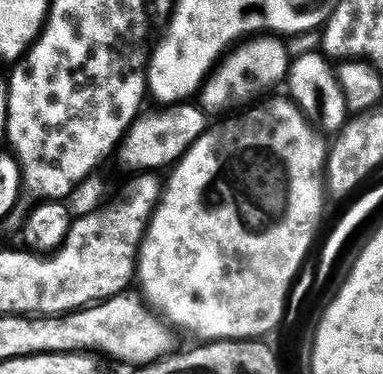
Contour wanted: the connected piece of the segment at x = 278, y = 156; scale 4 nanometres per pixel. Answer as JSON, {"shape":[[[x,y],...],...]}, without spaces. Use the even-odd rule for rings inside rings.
{"shape":[[[285,97],[286,99],[272,98],[258,101],[256,104],[250,105],[244,112],[234,113],[232,116],[218,121],[221,122],[218,126],[210,125],[206,129],[205,135],[181,157],[180,162],[172,167],[171,173],[173,175],[170,176],[169,183],[164,183],[162,196],[156,210],[153,211],[144,241],[140,245],[139,257],[136,259],[136,277],[139,279],[139,284],[141,280],[142,291],[140,290],[140,293],[143,295],[144,301],[174,331],[176,331],[175,329],[182,330],[183,333],[197,338],[193,340],[204,340],[205,342],[256,340],[262,335],[262,330],[273,326],[281,315],[285,287],[288,285],[289,278],[292,278],[293,271],[297,269],[301,255],[305,253],[305,245],[309,245],[311,227],[316,223],[317,214],[320,213],[320,168],[322,147],[325,145],[326,139],[318,133],[314,124],[306,118],[306,114],[296,102],[288,97]]]}

